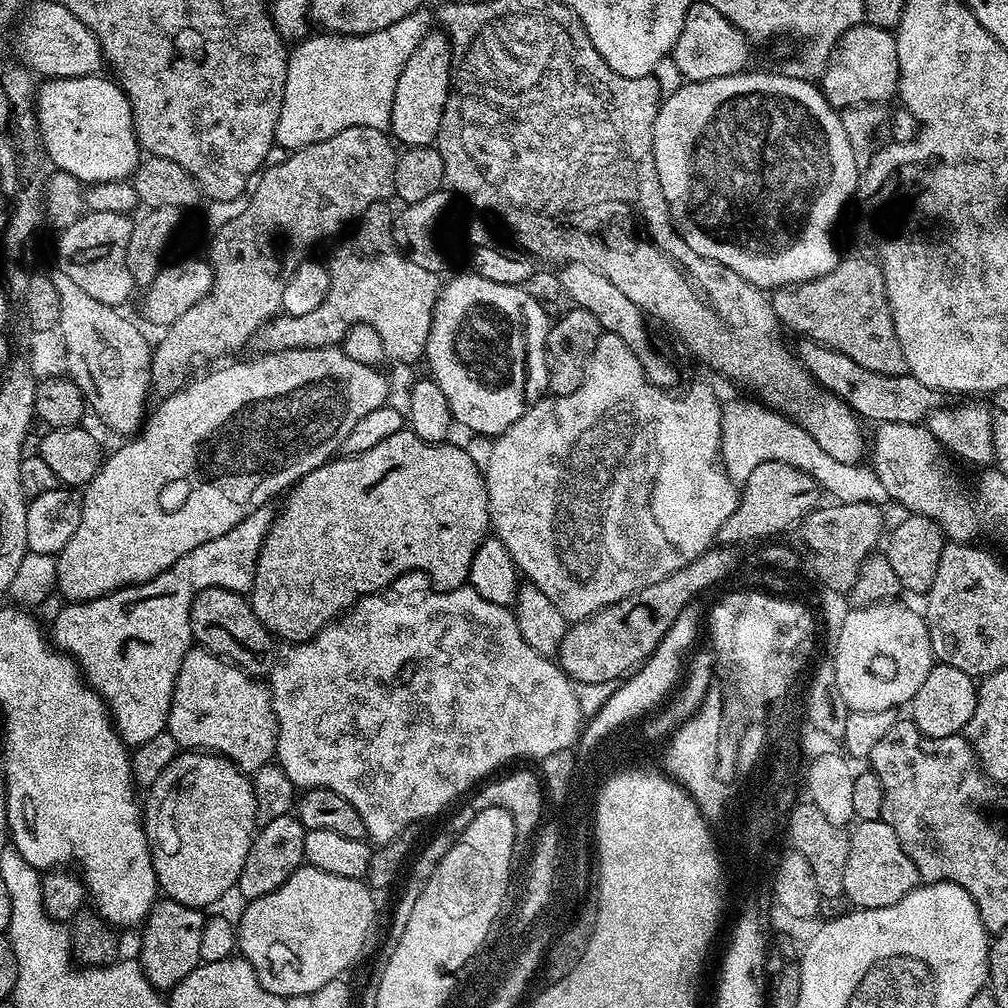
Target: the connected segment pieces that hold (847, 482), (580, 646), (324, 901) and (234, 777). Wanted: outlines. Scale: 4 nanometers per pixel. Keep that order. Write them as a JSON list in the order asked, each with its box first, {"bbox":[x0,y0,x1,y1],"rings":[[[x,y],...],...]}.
[{"bbox":[720,400,884,505],"rings":[[[726,400],[720,412],[721,469],[736,484],[742,484],[755,467],[763,462],[786,462],[814,477],[821,489],[832,494],[839,503],[870,503],[881,505],[884,487],[875,471],[866,464],[842,463],[829,456],[804,427],[783,413],[763,403],[748,400]]]},{"bbox":[560,584,676,685],"rings":[[[660,584],[641,588],[629,599],[607,604],[586,619],[575,621],[560,643],[560,669],[577,685],[619,681],[647,660],[675,618],[676,612]]]},{"bbox":[236,866,376,998],"rings":[[[301,866],[294,870],[294,874],[290,874],[290,878],[286,878],[281,888],[270,890],[270,894],[262,894],[262,898],[247,901],[243,905],[244,913],[238,919],[236,930],[239,955],[248,960],[250,966],[254,966],[258,982],[262,982],[270,994],[285,998],[311,996],[313,992],[322,990],[326,982],[341,979],[345,975],[344,971],[363,954],[364,943],[376,920],[374,897],[372,888],[364,880],[342,878],[326,870]]]},{"bbox":[142,750,258,910],"rings":[[[184,750],[177,754],[174,762],[170,762],[170,766],[166,766],[166,770],[162,770],[162,774],[158,774],[158,778],[150,785],[147,792],[148,801],[145,799],[142,804],[142,823],[144,832],[148,835],[148,846],[152,850],[152,865],[154,866],[154,874],[156,875],[159,891],[167,899],[178,902],[182,906],[208,910],[211,904],[218,903],[231,888],[233,891],[239,885],[242,866],[246,866],[246,854],[250,854],[252,838],[258,831],[256,803],[254,802],[254,790],[252,789],[251,779],[225,756],[205,754],[200,750]]]}]

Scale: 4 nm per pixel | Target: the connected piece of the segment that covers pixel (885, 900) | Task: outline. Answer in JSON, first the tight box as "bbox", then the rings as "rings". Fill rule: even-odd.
{"bbox":[844,820,920,908],"rings":[[[862,820],[851,829],[844,875],[844,896],[852,903],[849,905],[856,908],[894,906],[894,902],[910,894],[910,890],[914,890],[920,883],[914,862],[908,857],[906,850],[902,850],[898,834],[890,830],[885,820]]]}

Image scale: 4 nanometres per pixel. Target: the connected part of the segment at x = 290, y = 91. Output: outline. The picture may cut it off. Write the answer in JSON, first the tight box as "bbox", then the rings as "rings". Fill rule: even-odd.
{"bbox":[275,6,431,152],"rings":[[[422,6],[400,18],[391,26],[364,35],[338,35],[320,32],[297,41],[289,51],[286,85],[283,86],[282,107],[279,111],[278,126],[275,127],[276,144],[290,152],[305,148],[316,142],[332,138],[351,126],[369,126],[371,129],[387,131],[391,127],[394,91],[398,78],[411,54],[418,48],[425,34],[431,31],[431,11]]]}

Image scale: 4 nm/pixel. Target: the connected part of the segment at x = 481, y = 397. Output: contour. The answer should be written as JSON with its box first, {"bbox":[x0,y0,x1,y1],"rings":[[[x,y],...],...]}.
{"bbox":[423,271,550,438],"rings":[[[461,271],[461,276],[453,278],[449,284],[446,284],[439,293],[436,305],[432,307],[432,325],[430,326],[430,334],[428,341],[424,347],[423,359],[428,360],[428,364],[432,367],[430,372],[431,379],[442,390],[442,394],[446,394],[446,402],[450,402],[450,410],[452,411],[452,419],[457,425],[460,424],[464,428],[469,428],[472,432],[477,432],[480,436],[488,436],[487,438],[495,438],[500,433],[506,431],[514,422],[518,422],[518,418],[522,418],[522,414],[528,408],[529,404],[536,403],[549,391],[548,380],[550,374],[546,370],[546,358],[544,357],[544,343],[546,342],[546,334],[550,327],[550,319],[544,313],[544,308],[531,296],[524,286],[515,284],[503,284],[502,282],[490,282],[488,278],[481,276],[473,276],[471,272]]]}

